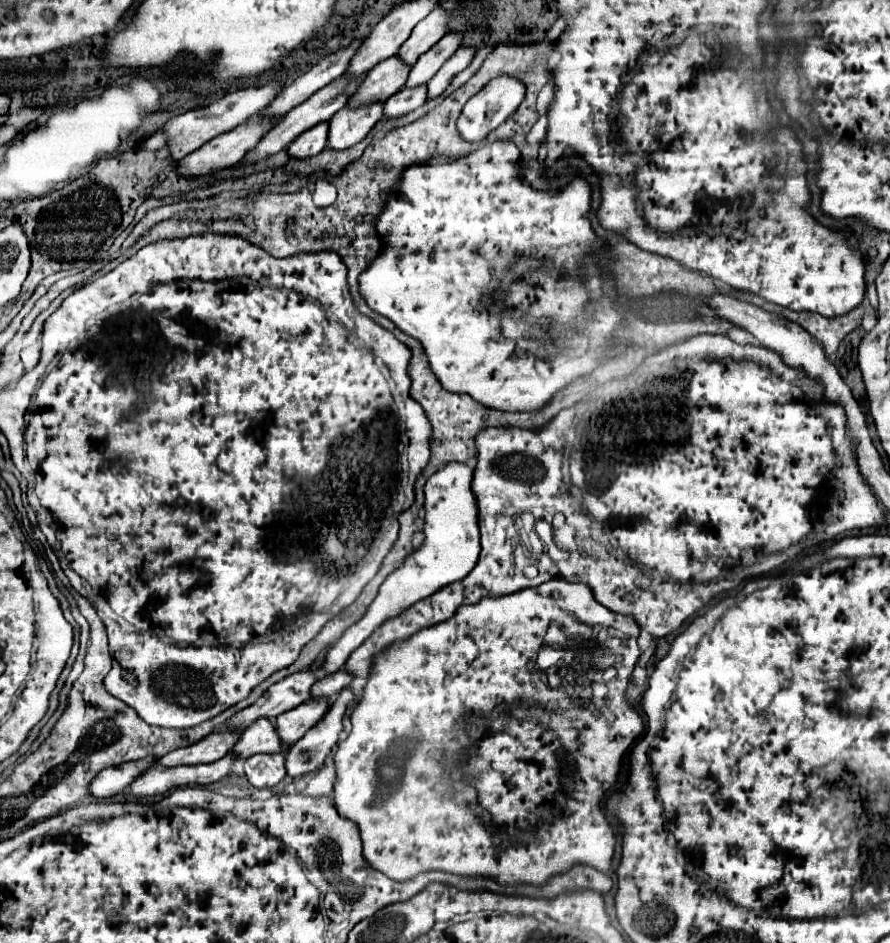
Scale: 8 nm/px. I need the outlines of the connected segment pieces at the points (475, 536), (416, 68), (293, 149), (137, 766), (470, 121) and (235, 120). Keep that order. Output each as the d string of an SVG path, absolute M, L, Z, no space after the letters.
M450 462L442 470L434 472L424 486L424 540L404 562L398 566L380 586L378 596L368 606L366 614L352 624L342 638L328 650L322 670L334 674L340 670L348 656L388 618L398 616L408 606L432 596L436 590L462 580L474 568L480 554L480 532L478 532L478 506L470 488L472 468L460 462Z
M448 32L436 46L432 46L426 54L422 54L422 58L418 58L418 62L412 66L408 74L406 86L416 88L426 84L440 70L440 66L460 48L460 42L462 42L462 34Z
M320 122L314 128L302 132L288 148L286 154L290 160L304 160L310 156L316 156L324 150L328 136L328 122Z
M142 758L138 762L124 762L122 766L110 766L98 772L90 782L90 796L92 798L112 798L124 792L124 788L130 786L130 782L134 782L134 778L142 774L154 762L156 762L154 758Z
M500 76L494 78L490 84L486 84L476 96L472 96L466 106L462 108L462 114L458 116L456 122L456 130L460 134L462 140L468 142L478 142L482 138L486 138L492 130L496 130L508 116L514 114L514 110L520 106L524 98L524 84L512 76Z
M272 82L260 88L246 88L246 90L238 90L232 94L226 94L220 100L214 100L210 106L204 108L196 108L196 110L188 110L180 116L170 118L160 132L166 136L166 150L168 150L168 160L180 160L186 154L190 154L192 150L198 150L200 146L204 146L206 142L210 142L212 138L240 126L242 122L246 122L248 118L256 116L260 110L264 110L274 98L276 94L282 90L280 82Z

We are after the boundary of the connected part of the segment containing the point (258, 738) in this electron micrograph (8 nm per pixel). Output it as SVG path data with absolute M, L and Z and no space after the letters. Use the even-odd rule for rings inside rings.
M260 718L254 722L254 726L248 726L238 742L232 748L232 754L238 760L246 760L254 754L276 754L288 748L282 748L282 744L278 742L278 734L274 730L274 720L268 718Z

